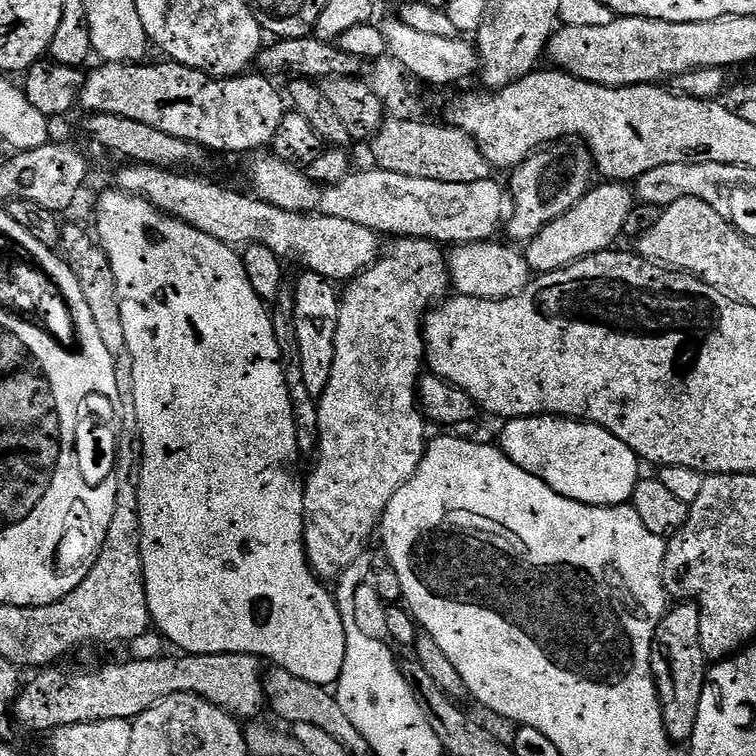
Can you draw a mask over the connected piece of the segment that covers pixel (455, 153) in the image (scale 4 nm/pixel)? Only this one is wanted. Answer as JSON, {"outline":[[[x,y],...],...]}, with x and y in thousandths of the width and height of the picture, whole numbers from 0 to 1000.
{"outline":[[[509,157],[505,165],[492,181],[489,194],[492,206],[497,210],[496,221],[504,228],[520,228],[521,230],[537,230],[542,235],[569,235],[579,241],[638,241],[652,231],[651,217],[638,204],[638,198],[610,169],[599,169],[597,163],[565,164],[565,157],[550,160],[529,160]]]}

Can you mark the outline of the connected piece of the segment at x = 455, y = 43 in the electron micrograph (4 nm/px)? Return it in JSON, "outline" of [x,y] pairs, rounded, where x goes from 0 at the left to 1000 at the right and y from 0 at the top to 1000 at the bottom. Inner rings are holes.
{"outline":[[[519,24],[505,32],[505,41],[513,57],[513,69],[526,77],[536,87],[541,102],[562,106],[566,111],[603,111],[636,89],[638,81],[632,65],[619,50],[579,50],[579,45],[557,45],[544,34]]]}

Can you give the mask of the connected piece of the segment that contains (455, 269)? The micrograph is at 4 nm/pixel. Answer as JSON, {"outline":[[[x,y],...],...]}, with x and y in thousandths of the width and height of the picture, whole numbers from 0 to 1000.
{"outline":[[[631,320],[604,323],[591,335],[593,369],[597,380],[610,392],[663,397],[683,392],[701,374],[701,356],[697,344],[687,332],[681,333],[671,321]]]}

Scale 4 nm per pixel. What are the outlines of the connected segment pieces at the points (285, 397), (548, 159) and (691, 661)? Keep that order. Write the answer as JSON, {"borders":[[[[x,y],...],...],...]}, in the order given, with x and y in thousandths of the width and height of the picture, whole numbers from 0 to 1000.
{"borders":[[[[157,251],[138,254],[132,259],[132,266],[127,270],[127,302],[126,311],[132,323],[140,331],[146,341],[146,352],[151,352],[151,373],[156,373],[156,399],[161,410],[161,437],[167,437],[167,458],[172,463],[175,475],[175,540],[180,544],[180,561],[185,578],[185,595],[188,607],[183,614],[183,639],[180,652],[183,653],[183,669],[185,671],[185,731],[188,733],[188,749],[190,750],[190,774],[193,775],[193,796],[201,813],[201,824],[205,835],[217,843],[224,853],[234,852],[237,861],[243,865],[266,868],[267,865],[294,865],[295,862],[308,862],[310,865],[331,865],[341,868],[351,874],[361,873],[358,877],[366,884],[376,884],[389,897],[405,897],[405,902],[415,902],[430,907],[439,907],[446,903],[452,892],[454,877],[458,872],[458,836],[454,832],[452,817],[448,816],[444,790],[438,782],[427,778],[425,763],[413,755],[407,746],[407,734],[402,726],[402,640],[399,630],[392,626],[392,612],[399,606],[399,597],[394,590],[394,579],[390,571],[390,550],[386,546],[384,520],[380,515],[378,495],[373,479],[368,451],[362,444],[362,431],[360,430],[360,415],[356,403],[336,389],[336,378],[331,378],[331,368],[325,362],[323,340],[308,324],[288,320],[288,315],[278,315],[278,310],[270,310],[257,299],[241,294],[235,288],[222,286],[217,280],[210,280],[204,275],[197,265],[190,265],[185,259],[173,259]]],[[[731,188],[705,201],[697,212],[692,212],[680,224],[676,233],[675,284],[669,291],[669,307],[672,302],[673,312],[671,316],[673,319],[689,317],[689,320],[697,320],[705,317],[728,294],[733,294],[733,288],[754,279],[776,257],[780,245],[784,242],[783,233],[786,234],[783,204],[767,188]]],[[[914,796],[885,803],[865,839],[862,851],[862,894],[873,925],[873,938],[885,979],[905,987],[914,980],[923,955],[923,929],[929,929],[931,896],[938,880],[926,848],[926,807]]]]}

